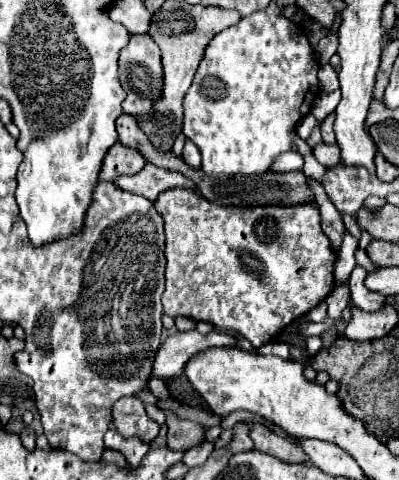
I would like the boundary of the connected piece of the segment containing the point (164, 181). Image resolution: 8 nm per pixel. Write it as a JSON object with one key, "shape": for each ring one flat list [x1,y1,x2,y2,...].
{"shape":[[146,164,144,170,134,176,120,176,116,178,114,184,126,192,146,196,148,200,156,200,160,192,172,190,172,188,186,188,194,192,198,190,198,186,192,180,184,178,182,174,158,168,154,164]]}

